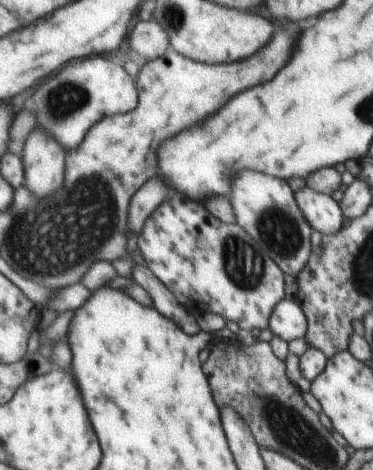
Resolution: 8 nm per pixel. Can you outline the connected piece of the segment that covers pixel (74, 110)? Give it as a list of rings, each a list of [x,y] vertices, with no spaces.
[[[94,55],[70,63],[57,76],[43,82],[37,88],[33,102],[37,128],[53,135],[67,150],[75,150],[97,120],[135,111],[140,104],[140,90],[137,79],[123,66],[111,62],[109,55]]]

